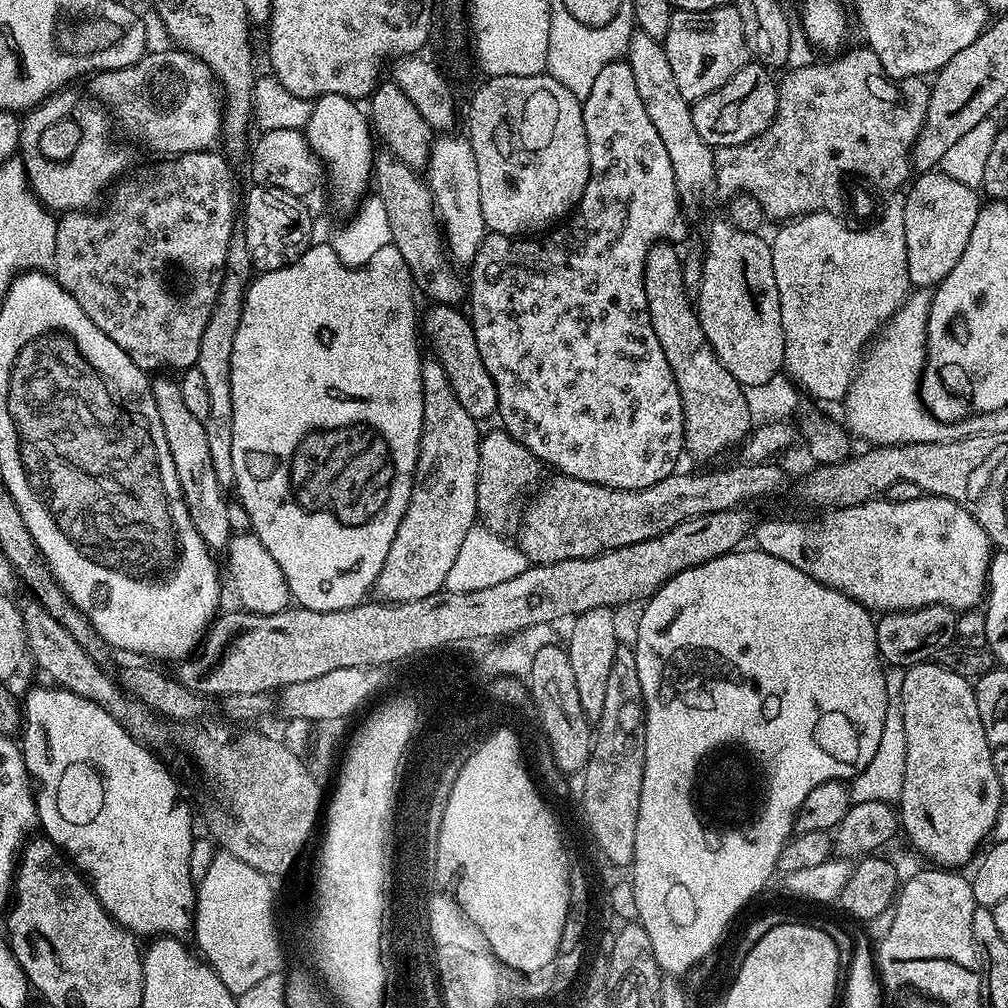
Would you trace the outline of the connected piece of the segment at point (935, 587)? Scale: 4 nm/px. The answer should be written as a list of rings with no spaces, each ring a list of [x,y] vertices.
[[[921,494],[910,502],[894,502],[887,498],[873,498],[865,504],[855,504],[849,508],[833,508],[823,513],[825,516],[821,520],[764,520],[757,523],[750,533],[750,540],[753,540],[755,551],[765,552],[774,558],[782,558],[782,562],[790,562],[790,566],[798,566],[802,574],[810,574],[818,582],[854,598],[864,608],[876,614],[885,612],[909,612],[922,606],[934,606],[941,604],[947,608],[955,610],[957,613],[966,612],[970,608],[977,607],[985,599],[988,591],[988,567],[994,555],[994,545],[992,539],[978,526],[978,522],[971,516],[965,508],[958,506],[952,500],[944,496],[930,496]]]

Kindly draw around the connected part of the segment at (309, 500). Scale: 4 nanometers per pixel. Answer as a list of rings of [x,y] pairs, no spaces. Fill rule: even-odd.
[[[328,242],[316,244],[313,248],[312,245],[305,247],[304,251],[300,253],[300,258],[292,261],[287,268],[259,273],[244,292],[238,332],[234,334],[234,352],[230,354],[230,394],[234,398],[234,454],[232,455],[234,478],[236,479],[234,492],[242,506],[245,507],[246,514],[249,515],[251,531],[261,540],[262,546],[270,552],[271,557],[278,562],[279,569],[285,575],[291,599],[301,608],[329,612],[330,610],[346,610],[365,603],[367,596],[364,595],[373,591],[378,574],[386,562],[386,554],[390,554],[390,542],[394,542],[394,534],[398,534],[398,526],[406,514],[406,506],[410,502],[412,493],[412,483],[416,477],[416,463],[422,438],[422,355],[420,356],[420,344],[416,341],[418,312],[416,316],[416,300],[412,297],[412,292],[414,293],[414,285],[406,258],[402,258],[402,254],[392,243],[382,246],[382,250],[378,250],[378,254],[374,254],[374,258],[370,258],[370,262],[366,262],[358,268],[349,268],[347,264],[341,262],[336,251],[332,249],[331,243]]]

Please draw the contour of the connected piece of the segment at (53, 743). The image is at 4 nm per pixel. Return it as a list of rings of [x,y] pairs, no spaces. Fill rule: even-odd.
[[[59,686],[32,688],[22,696],[22,731],[18,736],[20,751],[24,753],[26,770],[38,785],[36,797],[36,819],[39,827],[44,827],[43,835],[51,840],[57,848],[66,853],[67,859],[86,877],[92,892],[102,902],[102,906],[116,923],[121,924],[128,932],[143,938],[159,938],[165,934],[177,938],[183,937],[193,927],[193,912],[196,908],[197,885],[190,878],[188,859],[192,849],[192,816],[188,813],[188,804],[180,797],[180,788],[168,768],[162,761],[156,760],[151,747],[145,746],[122,727],[102,706],[90,702],[81,696],[75,696]]]

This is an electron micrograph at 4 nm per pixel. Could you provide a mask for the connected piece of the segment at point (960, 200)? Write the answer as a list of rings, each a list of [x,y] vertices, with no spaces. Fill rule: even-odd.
[[[941,170],[921,172],[907,185],[904,196],[906,262],[908,283],[913,289],[935,289],[954,270],[958,258],[962,258],[962,250],[966,250],[981,203],[977,189],[955,181]]]

